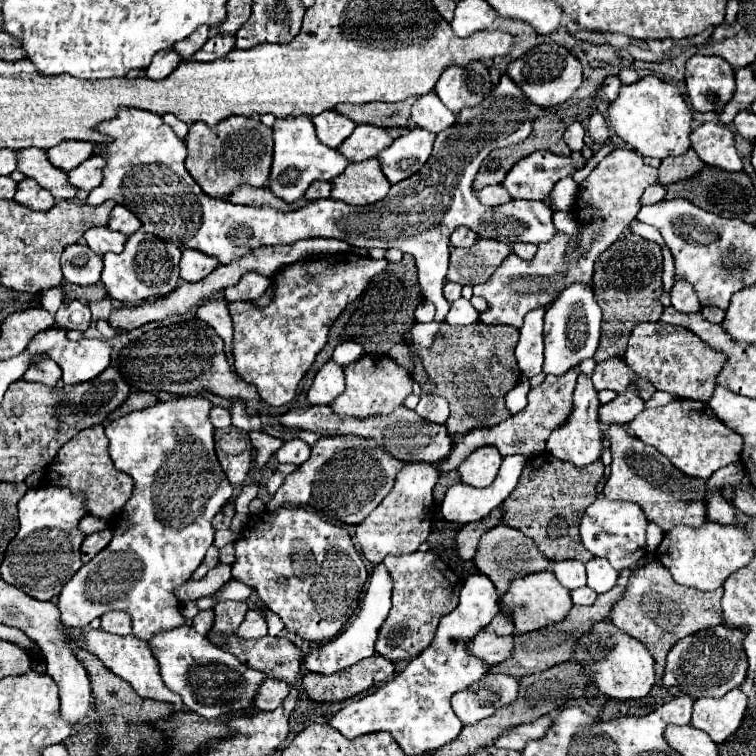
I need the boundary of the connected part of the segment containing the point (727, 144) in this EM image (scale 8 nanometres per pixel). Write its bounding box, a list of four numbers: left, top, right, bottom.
[690,122,742,172]

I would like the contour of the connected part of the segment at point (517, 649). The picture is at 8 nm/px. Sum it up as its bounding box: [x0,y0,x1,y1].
[488,560,646,678]

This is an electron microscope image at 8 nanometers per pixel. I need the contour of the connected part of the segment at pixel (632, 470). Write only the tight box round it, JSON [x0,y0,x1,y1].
[602,424,706,530]

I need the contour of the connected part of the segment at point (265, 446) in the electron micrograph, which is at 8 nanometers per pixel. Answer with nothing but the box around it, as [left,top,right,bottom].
[250,432,284,472]

